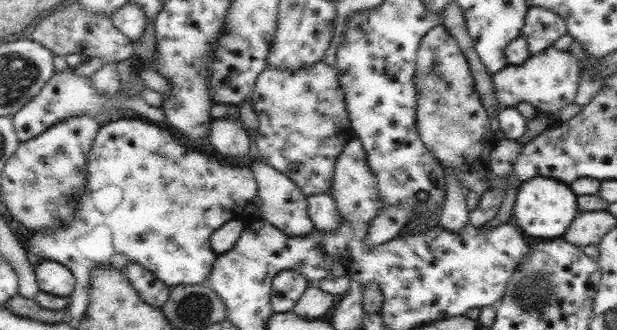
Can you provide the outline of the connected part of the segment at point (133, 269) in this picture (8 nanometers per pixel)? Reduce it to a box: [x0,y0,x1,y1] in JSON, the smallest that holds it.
[126,262,171,308]

